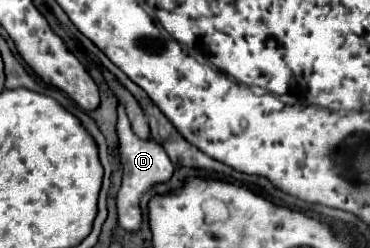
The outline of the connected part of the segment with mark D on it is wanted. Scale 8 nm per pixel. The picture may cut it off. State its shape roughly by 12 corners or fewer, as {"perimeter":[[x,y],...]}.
{"perimeter":[[119,107],[123,183],[119,225],[139,231],[141,195],[173,175],[153,139],[139,139]]}

